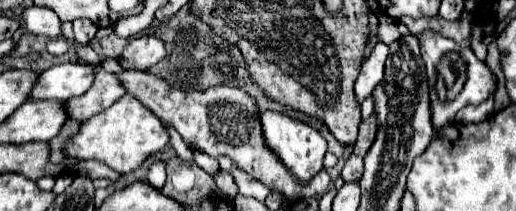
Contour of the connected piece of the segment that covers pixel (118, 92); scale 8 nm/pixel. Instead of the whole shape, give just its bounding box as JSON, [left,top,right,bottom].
[64,65,126,121]

